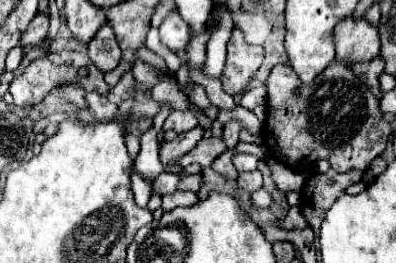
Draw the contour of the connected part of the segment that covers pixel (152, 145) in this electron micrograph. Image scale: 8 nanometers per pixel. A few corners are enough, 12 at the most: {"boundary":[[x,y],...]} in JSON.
{"boundary":[[161,102],[153,126],[141,136],[135,170],[147,180],[161,172],[181,174],[181,166],[161,166],[159,140],[171,106]]}

